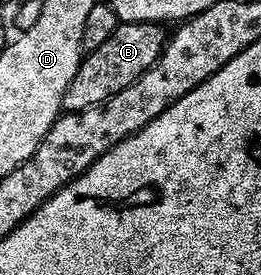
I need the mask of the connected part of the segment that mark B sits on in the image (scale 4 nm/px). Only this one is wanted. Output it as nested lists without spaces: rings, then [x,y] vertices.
[[[159,22],[149,24],[125,24],[120,23],[113,35],[108,38],[97,50],[86,53],[79,61],[77,74],[73,74],[73,82],[65,86],[63,95],[63,112],[80,112],[86,108],[92,108],[95,104],[104,104],[113,94],[125,90],[145,70],[149,70],[157,62],[157,58],[163,53],[163,45],[166,44],[168,33],[163,32],[164,25]]]

